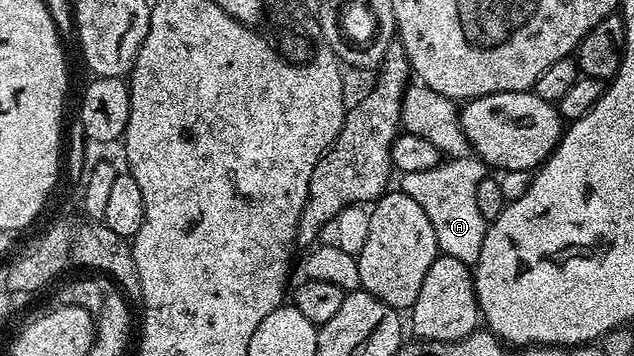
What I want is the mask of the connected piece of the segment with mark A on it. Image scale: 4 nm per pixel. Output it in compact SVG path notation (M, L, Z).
M477 156L445 159L436 168L408 172L399 177L399 189L412 197L428 215L436 234L437 246L442 254L474 266L482 258L487 220L482 216L476 201L478 184L489 175L489 167Z

